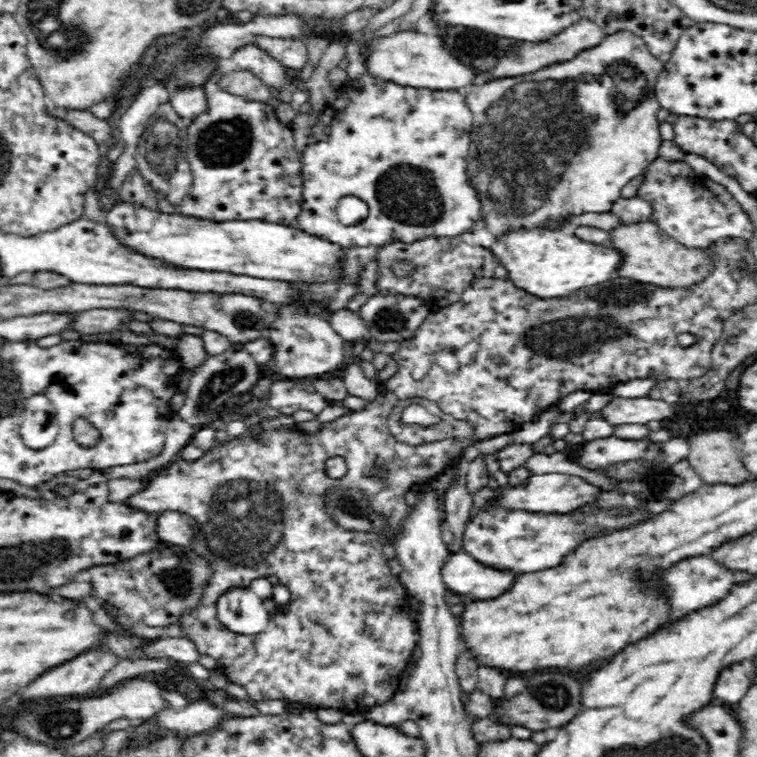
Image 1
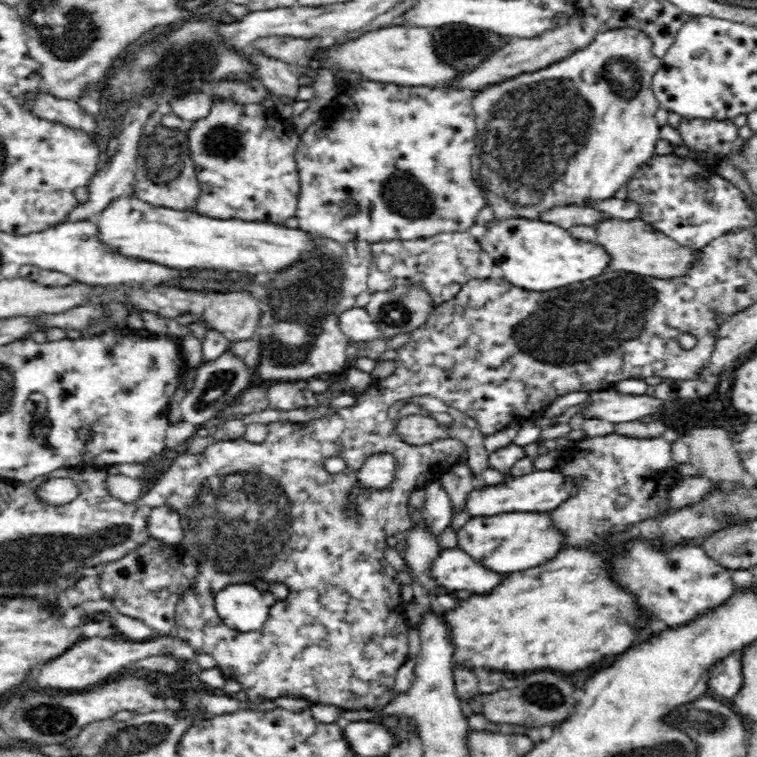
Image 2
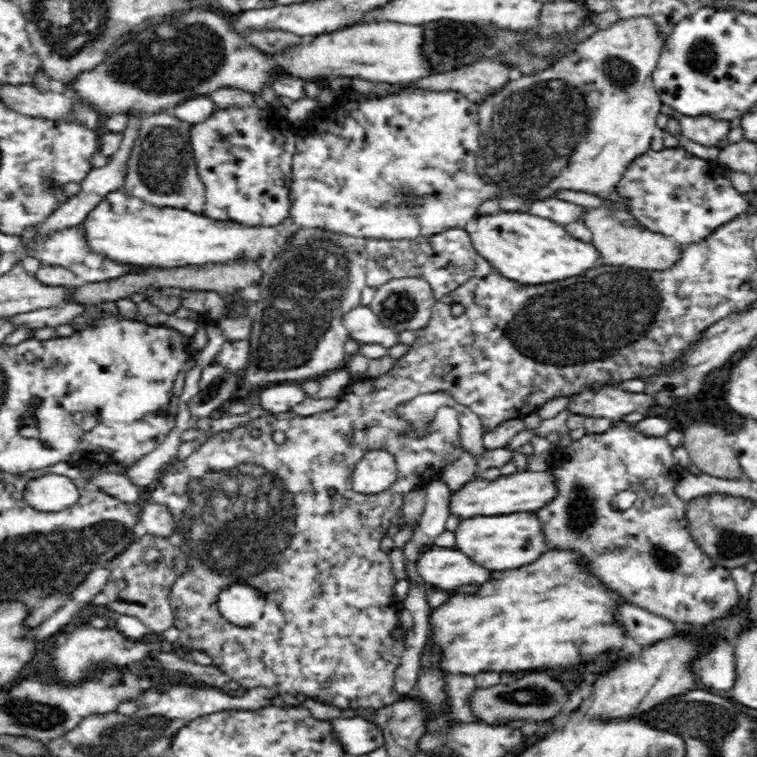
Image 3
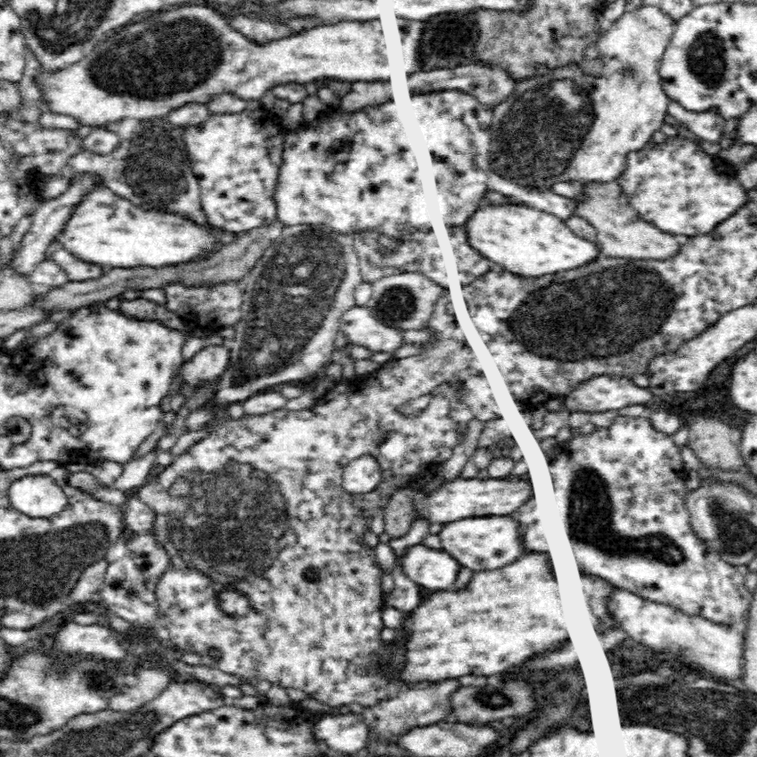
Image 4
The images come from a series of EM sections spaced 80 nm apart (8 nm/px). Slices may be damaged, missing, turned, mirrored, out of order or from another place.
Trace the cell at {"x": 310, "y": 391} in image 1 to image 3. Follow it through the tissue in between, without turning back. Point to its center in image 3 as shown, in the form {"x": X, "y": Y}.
{"x": 279, "y": 399}

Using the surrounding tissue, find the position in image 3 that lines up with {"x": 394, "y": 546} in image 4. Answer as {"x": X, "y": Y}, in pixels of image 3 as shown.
{"x": 403, "y": 543}

